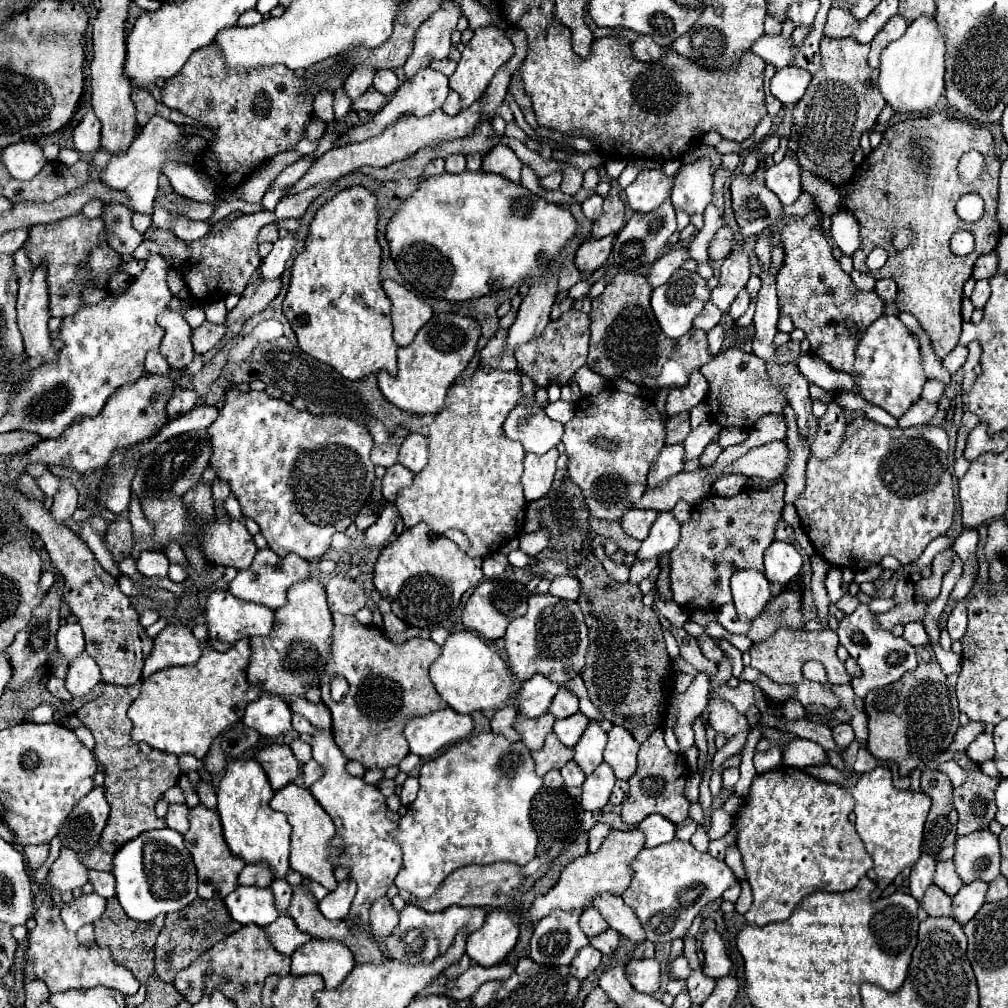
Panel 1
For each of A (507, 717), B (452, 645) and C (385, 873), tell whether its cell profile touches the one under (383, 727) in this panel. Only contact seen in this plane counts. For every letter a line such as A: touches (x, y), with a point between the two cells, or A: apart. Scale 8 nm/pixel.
A: apart
B: touches (433, 683)
C: touches (338, 746)

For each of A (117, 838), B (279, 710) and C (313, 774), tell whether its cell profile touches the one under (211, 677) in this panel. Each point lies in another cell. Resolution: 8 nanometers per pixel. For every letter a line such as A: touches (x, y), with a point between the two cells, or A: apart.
A: touches (132, 726)
B: touches (248, 704)
C: apart

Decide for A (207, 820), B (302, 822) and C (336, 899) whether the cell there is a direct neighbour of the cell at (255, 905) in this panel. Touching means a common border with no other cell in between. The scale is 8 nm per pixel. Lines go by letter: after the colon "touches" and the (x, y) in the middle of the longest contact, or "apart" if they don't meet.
A: touches (232, 892)
B: apart
C: apart

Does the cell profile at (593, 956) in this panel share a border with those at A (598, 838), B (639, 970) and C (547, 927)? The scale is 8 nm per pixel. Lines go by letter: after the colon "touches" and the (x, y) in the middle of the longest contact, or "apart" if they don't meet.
A: apart
B: apart
C: touches (576, 953)

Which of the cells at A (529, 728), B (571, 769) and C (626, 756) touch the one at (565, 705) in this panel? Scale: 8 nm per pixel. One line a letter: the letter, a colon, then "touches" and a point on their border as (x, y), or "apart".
A: touches (552, 715)
B: apart
C: apart

